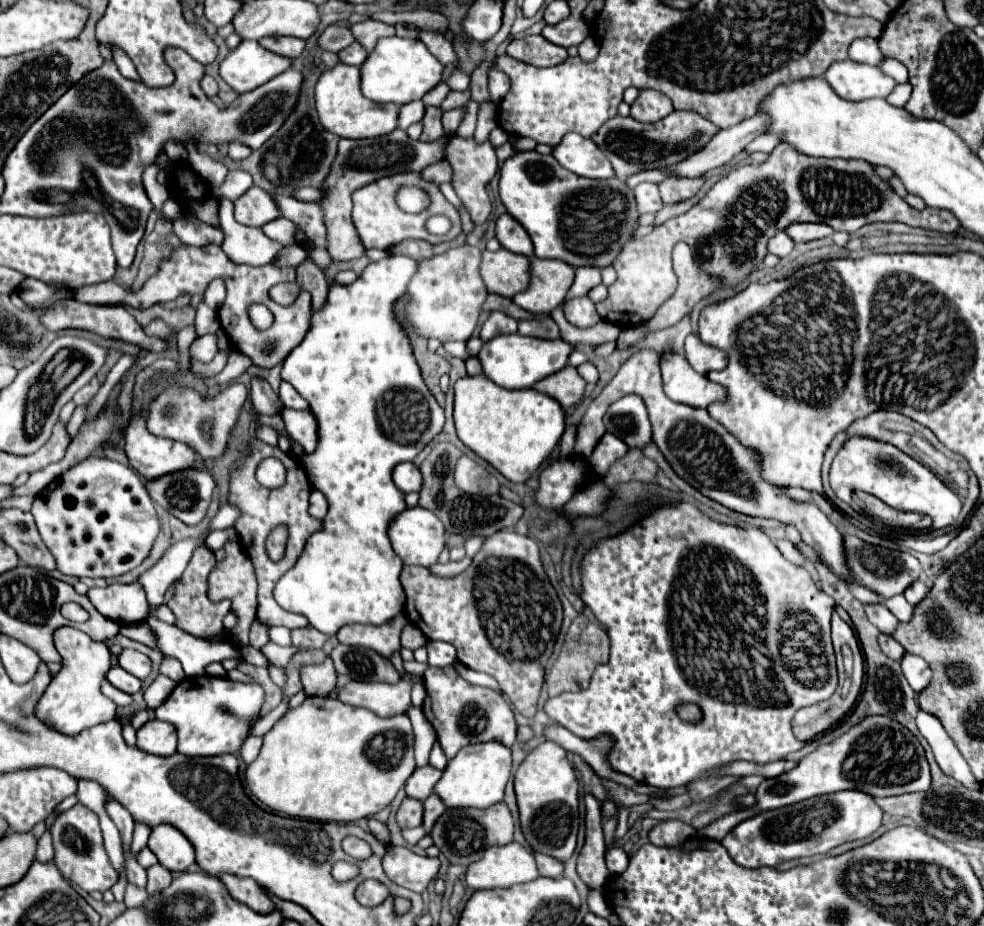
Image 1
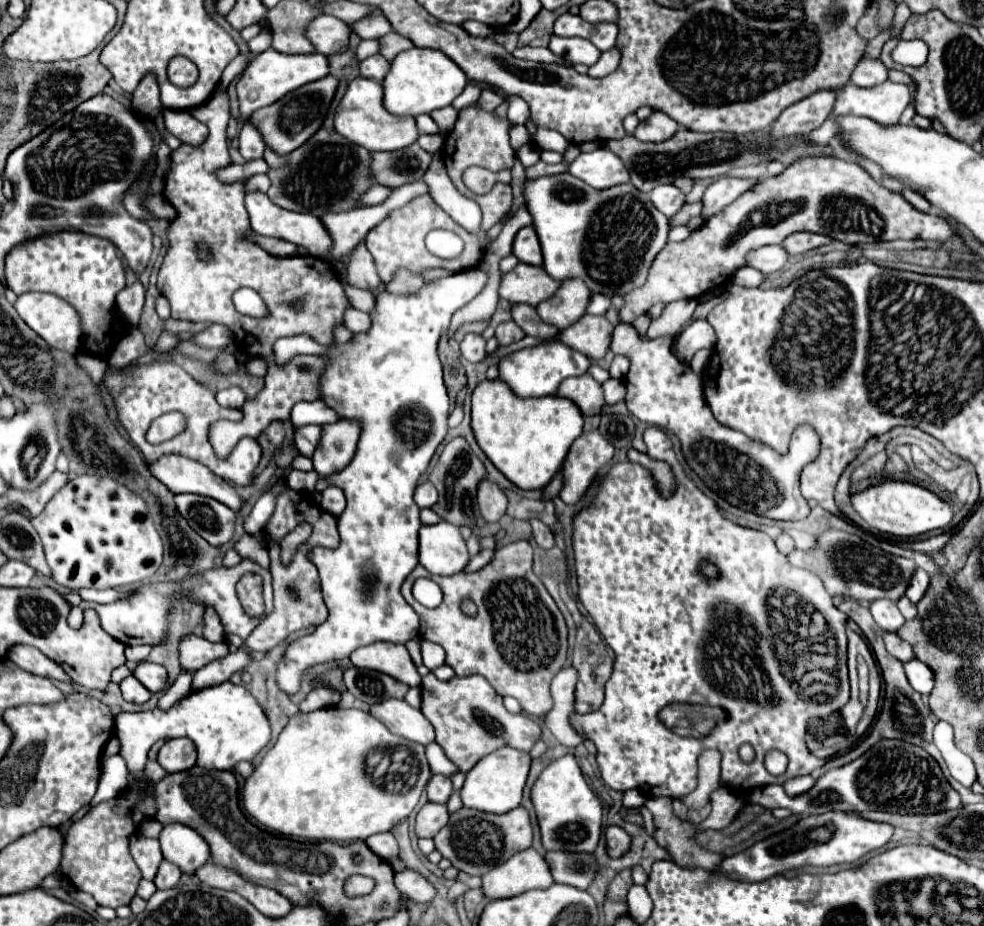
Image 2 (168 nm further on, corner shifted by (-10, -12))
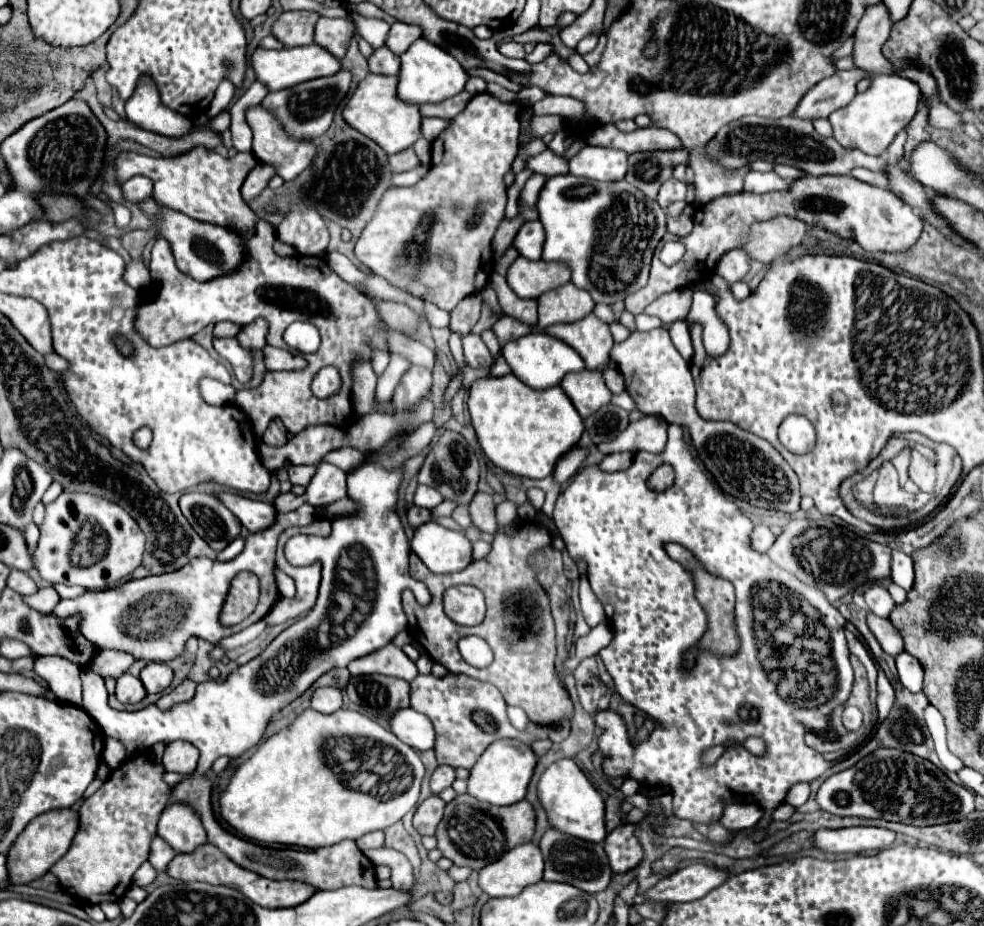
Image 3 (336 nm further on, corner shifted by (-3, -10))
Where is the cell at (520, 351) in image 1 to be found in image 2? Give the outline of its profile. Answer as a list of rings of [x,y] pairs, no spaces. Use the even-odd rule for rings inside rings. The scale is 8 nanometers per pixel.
[[[554,341],[554,343],[540,343],[536,347],[526,347],[520,351],[510,353],[508,357],[504,357],[498,363],[498,379],[504,381],[510,389],[514,389],[514,395],[518,397],[546,397],[546,395],[554,395],[558,385],[568,379],[568,377],[578,377],[584,375],[590,367],[590,359],[586,355],[582,355],[576,349],[566,349],[564,343]]]

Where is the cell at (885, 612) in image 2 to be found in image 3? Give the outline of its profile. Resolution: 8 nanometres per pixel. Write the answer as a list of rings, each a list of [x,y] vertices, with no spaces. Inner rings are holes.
[[[879,581],[877,583],[869,583],[865,587],[863,597],[865,597],[865,603],[867,603],[869,611],[873,611],[875,615],[881,615],[881,617],[887,617],[895,607],[895,601],[891,599],[889,591]]]

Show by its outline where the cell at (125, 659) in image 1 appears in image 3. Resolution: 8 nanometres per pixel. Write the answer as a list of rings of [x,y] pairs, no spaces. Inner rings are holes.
[[[147,663],[147,667],[141,671],[139,679],[143,681],[143,685],[149,693],[161,693],[171,685],[173,669],[165,663]]]

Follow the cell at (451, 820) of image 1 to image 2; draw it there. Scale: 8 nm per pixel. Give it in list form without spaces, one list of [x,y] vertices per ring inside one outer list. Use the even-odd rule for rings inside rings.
[[[462,807],[450,817],[446,827],[438,831],[434,843],[436,843],[436,851],[440,851],[442,857],[446,857],[456,869],[468,875],[484,875],[496,865],[502,865],[502,861],[508,861],[514,853],[528,849],[532,845],[530,817],[522,807],[502,815],[478,813],[476,809]]]

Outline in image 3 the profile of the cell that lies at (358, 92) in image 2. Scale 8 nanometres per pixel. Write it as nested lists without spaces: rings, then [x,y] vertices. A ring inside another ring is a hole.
[[[367,75],[343,109],[343,119],[347,119],[347,123],[355,127],[359,133],[379,143],[387,151],[387,155],[411,147],[421,137],[423,115],[419,111],[419,105],[405,103],[397,97],[397,81],[397,77],[387,75]]]

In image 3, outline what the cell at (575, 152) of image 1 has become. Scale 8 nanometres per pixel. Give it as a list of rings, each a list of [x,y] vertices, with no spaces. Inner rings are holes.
[[[585,145],[569,161],[569,173],[595,181],[619,181],[627,173],[627,153],[613,147]]]

